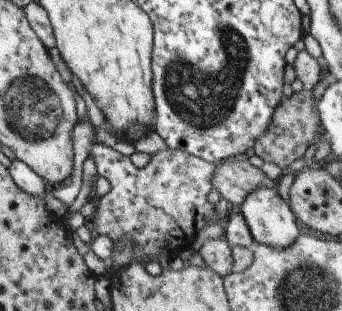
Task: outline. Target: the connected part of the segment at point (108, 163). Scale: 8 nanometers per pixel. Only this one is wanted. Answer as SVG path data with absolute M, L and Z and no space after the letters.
M93 143L89 157L94 159L96 165L95 177L104 177L110 185L109 191L94 201L97 210L92 225L97 235L108 236L113 245L118 245L117 241L122 237L128 239L132 250L131 261L143 258L143 263L146 263L143 268L150 275L158 275L162 271L158 264L160 253L169 258L178 256L182 248L189 248L196 231L200 231L206 225L221 223L214 211L215 205L206 199L206 195L212 189L211 177L216 164L208 163L185 151L166 149L152 154L149 163L138 169L126 156L99 143Z

